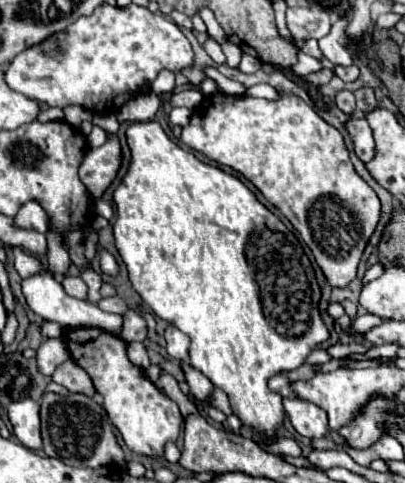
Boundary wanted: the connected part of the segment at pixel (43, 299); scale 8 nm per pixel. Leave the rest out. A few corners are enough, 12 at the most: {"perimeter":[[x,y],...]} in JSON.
{"perimeter":[[52,274],[22,280],[28,306],[64,328],[120,334],[122,316],[68,296]]}

